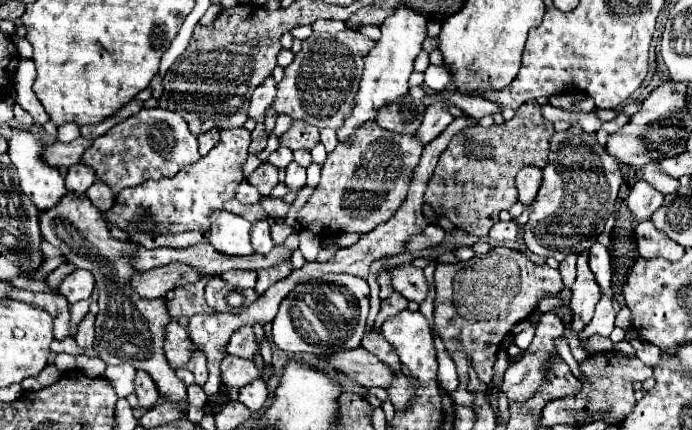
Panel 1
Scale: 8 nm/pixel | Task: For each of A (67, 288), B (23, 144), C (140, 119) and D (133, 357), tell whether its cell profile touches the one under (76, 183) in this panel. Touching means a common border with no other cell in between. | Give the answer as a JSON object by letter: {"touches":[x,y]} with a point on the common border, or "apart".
{"A":"apart","B":{"touches":[64,184]},"C":{"touches":[91,167]},"D":{"touches":[75,193]}}

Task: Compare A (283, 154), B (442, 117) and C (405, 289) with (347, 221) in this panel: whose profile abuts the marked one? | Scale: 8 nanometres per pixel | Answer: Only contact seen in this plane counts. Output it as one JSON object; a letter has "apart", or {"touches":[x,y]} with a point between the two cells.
{"A":"apart","B":{"touches":[419,140]},"C":"apart"}

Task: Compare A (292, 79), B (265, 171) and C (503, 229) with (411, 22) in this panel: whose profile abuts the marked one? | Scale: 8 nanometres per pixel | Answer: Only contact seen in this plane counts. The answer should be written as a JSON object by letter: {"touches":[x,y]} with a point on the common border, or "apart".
{"A":{"touches":[357,88]},"B":"apart","C":"apart"}

